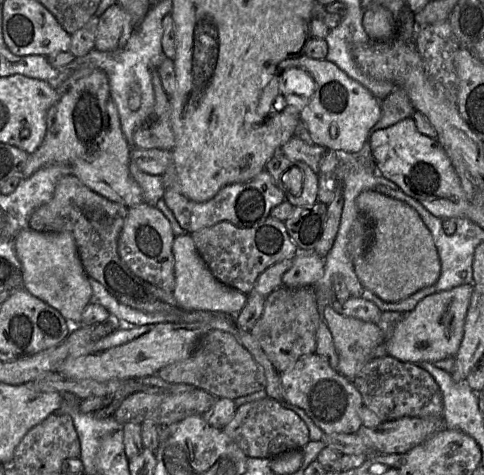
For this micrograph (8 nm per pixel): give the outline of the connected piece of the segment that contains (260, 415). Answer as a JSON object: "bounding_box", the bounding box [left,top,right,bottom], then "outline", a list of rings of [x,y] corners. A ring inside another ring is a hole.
{"bounding_box":[222,397,310,459],"outline":[[[269,397],[239,406],[232,420],[222,430],[248,457],[253,458],[272,459],[289,450],[302,449],[310,441],[309,430],[303,420],[295,412],[286,408],[285,403]]]}

